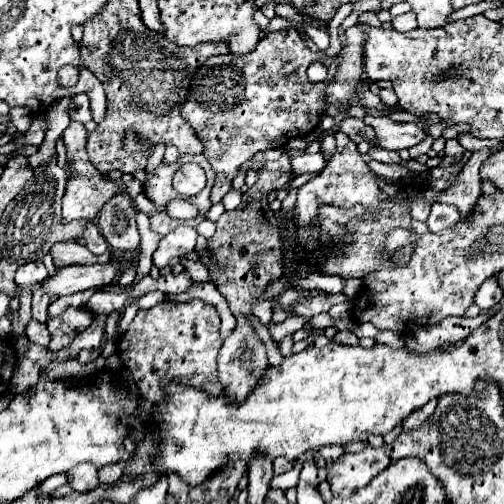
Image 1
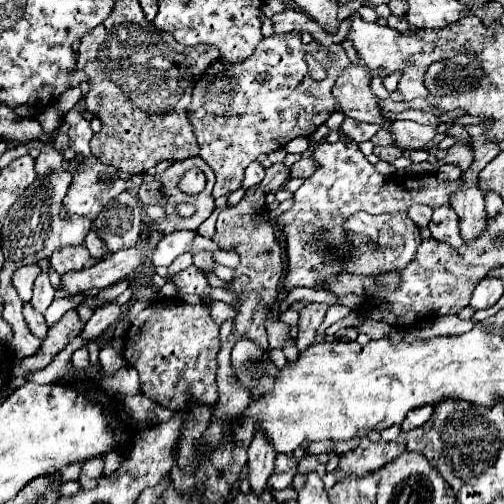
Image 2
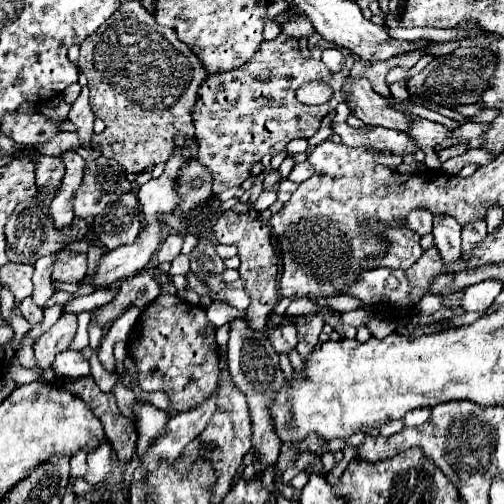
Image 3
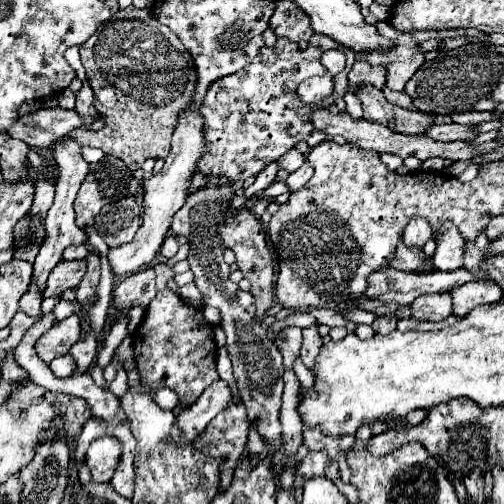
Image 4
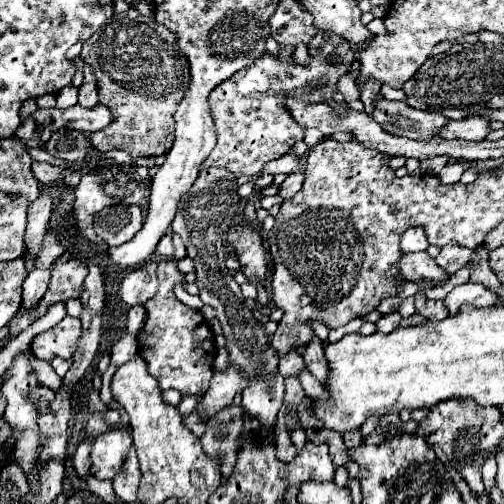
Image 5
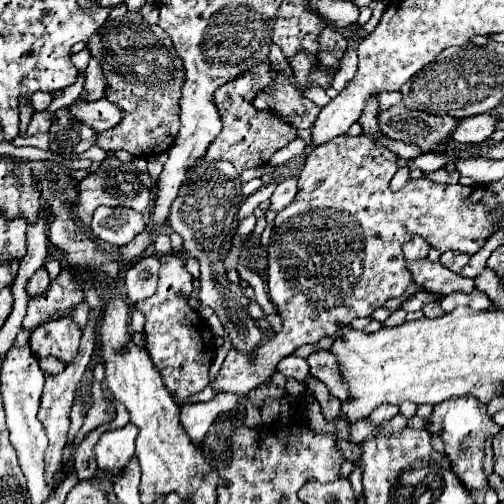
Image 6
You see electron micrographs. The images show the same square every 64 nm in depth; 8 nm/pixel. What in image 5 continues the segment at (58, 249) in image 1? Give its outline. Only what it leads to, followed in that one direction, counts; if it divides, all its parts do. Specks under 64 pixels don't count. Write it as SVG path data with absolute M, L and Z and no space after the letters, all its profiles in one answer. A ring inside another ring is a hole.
M70 260L66 264L58 264L52 272L50 272L50 282L48 282L48 290L42 296L40 304L36 310L28 310L34 318L40 318L48 312L48 308L56 302L66 302L68 298L76 298L80 292L80 286L84 282L88 274L88 268L82 260Z

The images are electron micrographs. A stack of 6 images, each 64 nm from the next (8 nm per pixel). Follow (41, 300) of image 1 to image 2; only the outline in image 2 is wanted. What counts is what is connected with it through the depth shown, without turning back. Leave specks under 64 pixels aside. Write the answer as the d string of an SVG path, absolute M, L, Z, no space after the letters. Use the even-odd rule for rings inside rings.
M40 260L40 266L42 266L42 274L36 278L36 284L34 284L34 296L32 296L32 308L40 314L46 312L46 308L52 304L54 300L54 288L48 280L48 266L44 260Z

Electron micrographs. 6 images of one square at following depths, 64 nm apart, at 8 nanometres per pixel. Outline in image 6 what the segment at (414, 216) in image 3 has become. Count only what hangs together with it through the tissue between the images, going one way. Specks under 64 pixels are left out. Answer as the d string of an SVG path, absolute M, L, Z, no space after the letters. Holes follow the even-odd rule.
M414 236L414 238L408 240L408 242L404 244L404 248L402 248L406 262L412 262L412 260L418 260L418 258L428 256L428 250L430 250L430 244L428 244L422 236Z

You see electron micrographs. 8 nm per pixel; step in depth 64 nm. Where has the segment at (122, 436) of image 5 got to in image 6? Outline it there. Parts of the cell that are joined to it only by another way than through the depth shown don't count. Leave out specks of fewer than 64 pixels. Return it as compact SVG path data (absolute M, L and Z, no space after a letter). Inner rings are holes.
M126 424L120 430L104 432L94 446L94 460L98 472L104 474L120 474L128 460L134 456L134 438L138 428L134 424Z

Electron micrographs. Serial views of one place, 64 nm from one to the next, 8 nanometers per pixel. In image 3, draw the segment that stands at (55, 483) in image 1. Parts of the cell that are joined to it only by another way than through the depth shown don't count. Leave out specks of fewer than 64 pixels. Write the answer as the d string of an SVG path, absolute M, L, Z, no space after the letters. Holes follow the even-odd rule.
M80 450L70 459L70 477L83 478L87 454ZM77 471L77 472L76 472ZM78 475L78 476L77 476Z

